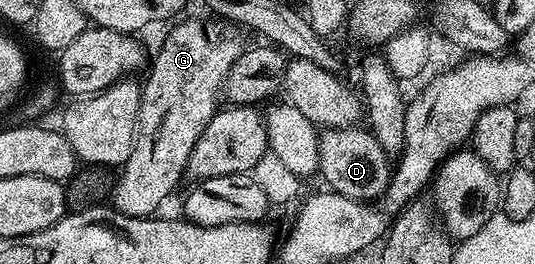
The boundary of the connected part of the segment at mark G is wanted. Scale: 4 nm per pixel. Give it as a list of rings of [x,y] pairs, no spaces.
[[[183,18],[181,21],[178,21],[183,21],[183,23],[175,22],[173,24],[175,27],[167,33],[166,40],[164,40],[163,43],[158,47],[158,52],[156,52],[155,55],[153,52],[152,62],[149,64],[148,70],[145,72],[145,75],[147,74],[146,84],[143,82],[140,87],[142,100],[138,106],[138,130],[134,137],[134,148],[128,157],[128,161],[121,166],[120,174],[122,174],[122,176],[120,174],[117,176],[114,190],[112,192],[112,206],[114,210],[124,213],[125,215],[140,217],[141,219],[153,216],[155,212],[157,212],[154,210],[156,210],[157,207],[160,206],[161,203],[173,193],[174,186],[176,186],[181,179],[184,179],[184,176],[186,175],[186,166],[188,165],[188,157],[192,153],[192,149],[196,145],[196,141],[200,141],[200,133],[204,133],[204,129],[208,125],[208,121],[212,121],[215,111],[219,110],[220,96],[223,94],[226,86],[228,69],[236,61],[236,57],[240,57],[242,55],[244,50],[244,44],[242,44],[243,32],[239,30],[235,24],[227,23],[225,21],[213,21],[214,23],[205,23],[205,21],[202,19],[185,19],[186,18]]]

